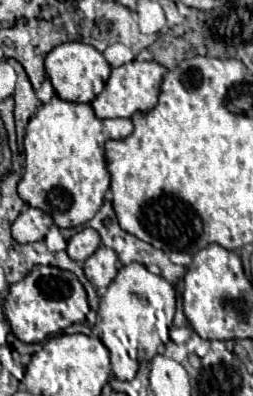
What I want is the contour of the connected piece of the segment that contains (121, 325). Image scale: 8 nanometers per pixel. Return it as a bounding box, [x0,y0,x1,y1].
[96,264,175,380]

